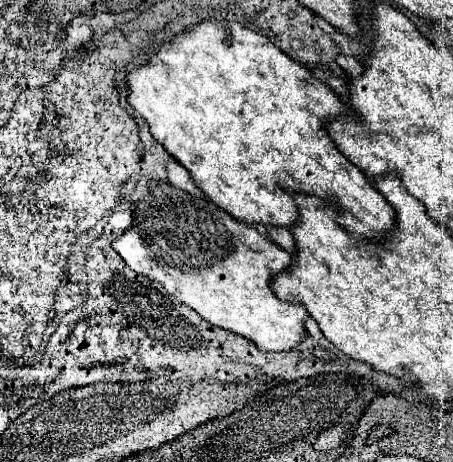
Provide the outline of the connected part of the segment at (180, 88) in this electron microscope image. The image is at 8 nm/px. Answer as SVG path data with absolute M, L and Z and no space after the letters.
M207 18L197 22L195 26L185 28L183 32L179 32L177 36L173 36L167 44L159 46L157 52L149 58L147 64L131 70L127 74L127 88L129 88L129 96L127 102L129 106L149 124L149 130L153 134L153 138L165 146L165 150L181 164L189 170L189 174L193 176L195 186L211 200L215 202L219 208L223 208L225 212L229 212L233 218L247 222L247 224L273 224L273 226L285 226L289 228L291 224L297 222L297 206L295 200L289 196L287 190L293 188L293 192L303 192L303 194L311 194L311 196L323 196L327 202L331 202L339 212L341 212L341 220L339 224L343 228L347 228L353 236L357 236L357 240L367 240L367 238L379 238L385 236L391 228L393 228L393 220L395 220L395 212L391 208L391 204L385 200L383 194L379 194L373 184L369 184L369 178L355 166L351 164L335 146L335 142L329 138L329 134L323 128L325 120L331 120L333 116L339 114L349 114L351 110L339 100L337 94L333 94L333 90L329 86L325 86L321 80L313 78L311 70L303 64L297 64L293 58L285 56L285 52L281 52L269 38L241 26L239 22L221 22L217 18Z

